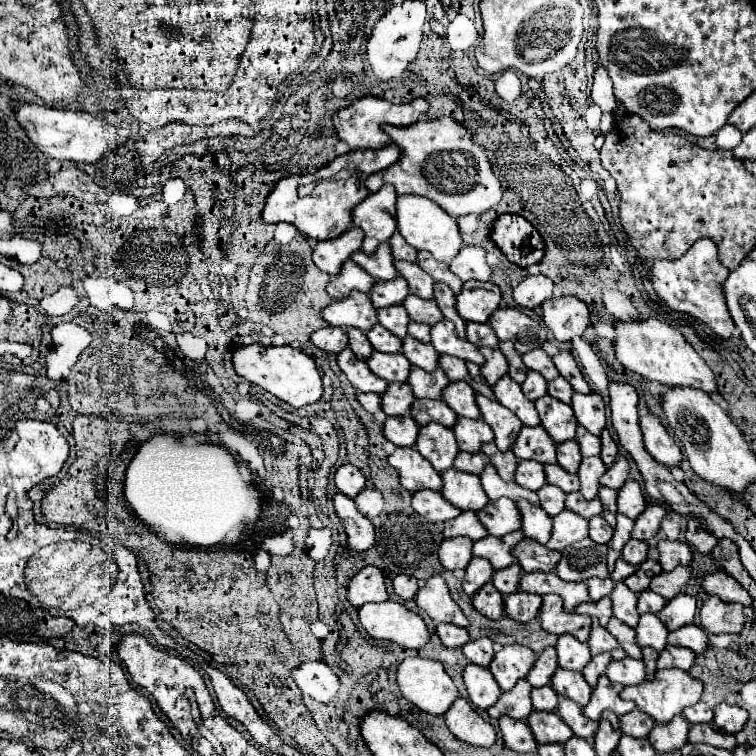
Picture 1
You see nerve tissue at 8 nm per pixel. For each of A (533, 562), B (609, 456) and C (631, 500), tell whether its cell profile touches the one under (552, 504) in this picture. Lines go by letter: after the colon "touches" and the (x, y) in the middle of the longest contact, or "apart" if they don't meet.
A: apart
B: apart
C: apart

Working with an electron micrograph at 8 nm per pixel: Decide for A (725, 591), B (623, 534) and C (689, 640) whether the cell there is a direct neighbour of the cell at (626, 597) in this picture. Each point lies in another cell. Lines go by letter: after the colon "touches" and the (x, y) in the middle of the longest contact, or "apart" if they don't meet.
A: apart
B: apart
C: apart

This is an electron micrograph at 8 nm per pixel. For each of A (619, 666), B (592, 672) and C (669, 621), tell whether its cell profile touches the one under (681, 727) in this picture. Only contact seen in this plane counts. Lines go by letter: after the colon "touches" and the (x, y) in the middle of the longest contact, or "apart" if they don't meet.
A: apart
B: apart
C: apart

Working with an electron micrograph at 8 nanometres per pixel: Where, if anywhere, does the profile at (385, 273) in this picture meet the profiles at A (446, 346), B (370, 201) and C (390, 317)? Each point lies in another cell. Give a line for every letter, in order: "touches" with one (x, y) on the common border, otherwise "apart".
A: apart
B: touches (375, 248)
C: apart

